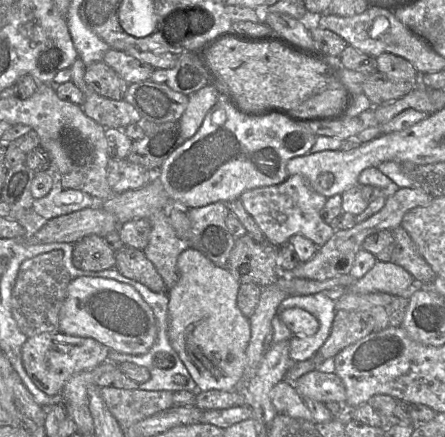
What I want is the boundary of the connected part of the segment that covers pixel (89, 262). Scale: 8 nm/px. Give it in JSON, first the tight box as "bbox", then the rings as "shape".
{"bbox":[73,235,116,271],"shape":[[[87,235],[74,244],[73,264],[86,271],[103,271],[115,268],[116,253],[104,237]]]}

